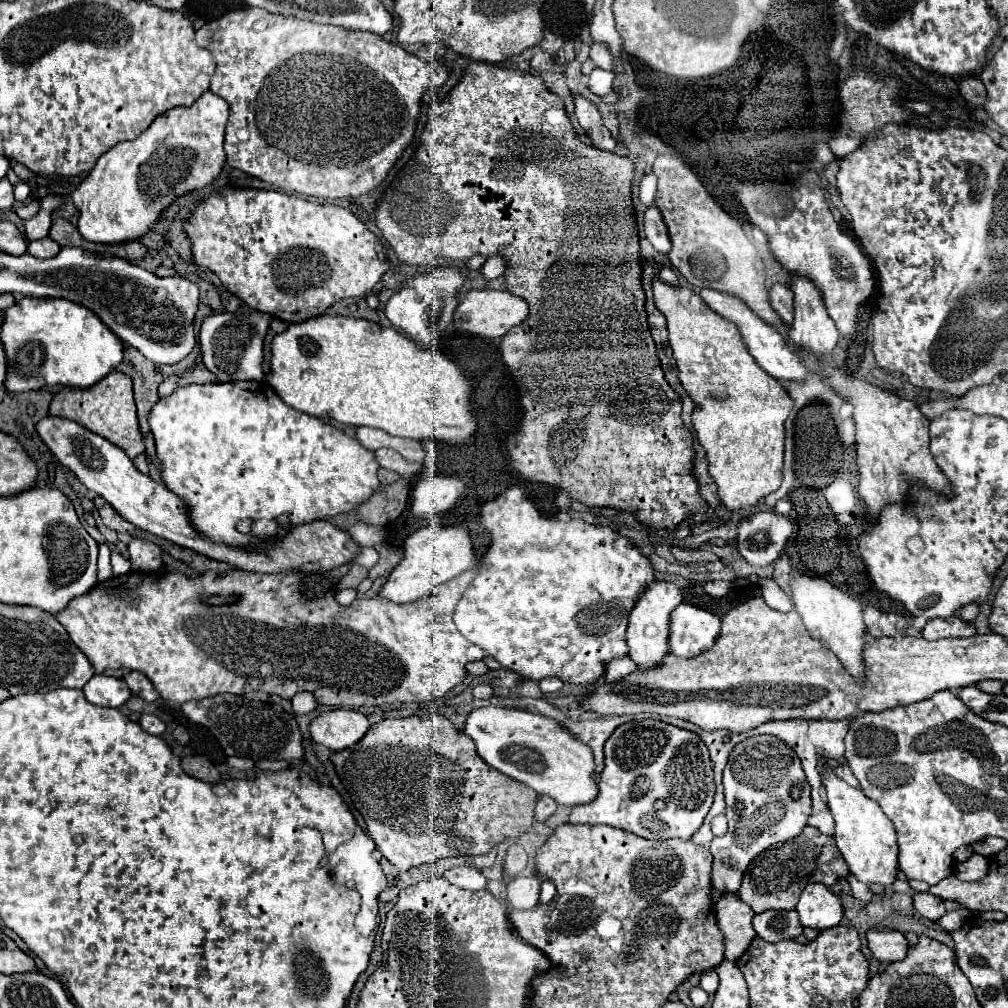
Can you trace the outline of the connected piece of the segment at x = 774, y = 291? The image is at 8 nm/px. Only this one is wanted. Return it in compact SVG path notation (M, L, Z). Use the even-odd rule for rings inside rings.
M776 283L776 285L770 289L770 305L772 305L772 309L780 315L780 319L782 319L784 325L790 325L792 319L794 319L792 299L794 299L794 293L792 293L790 287L786 287L786 285Z

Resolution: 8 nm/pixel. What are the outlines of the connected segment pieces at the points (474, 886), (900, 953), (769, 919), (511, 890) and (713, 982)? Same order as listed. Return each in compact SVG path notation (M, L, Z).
M458 865L458 867L450 867L446 873L444 873L444 879L456 887L462 887L462 889L470 889L470 891L478 891L478 889L484 889L486 887L486 877L474 869L474 867L468 867L468 865Z
M884 925L872 927L866 931L866 941L872 957L880 963L894 963L906 957L908 941L900 931L888 929Z
M762 911L754 915L754 931L758 937L766 941L780 941L780 939L794 939L802 935L800 917L796 911Z
M534 875L528 877L516 877L508 883L506 889L506 901L514 909L530 909L538 903L540 895L540 881Z
M712 969L712 971L702 973L700 987L702 987L708 995L714 995L714 993L716 993L716 989L718 989L718 975L716 975L716 971L714 971L714 969Z

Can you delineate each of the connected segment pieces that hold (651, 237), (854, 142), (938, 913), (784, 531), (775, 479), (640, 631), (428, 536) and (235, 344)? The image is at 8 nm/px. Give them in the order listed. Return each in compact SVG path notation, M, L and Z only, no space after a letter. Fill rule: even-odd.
M648 207L644 213L644 235L652 243L652 247L660 253L668 253L670 237L664 225L664 219L656 207Z
M834 136L829 141L830 148L832 149L833 153L838 158L843 158L847 154L855 151L862 145L862 139L860 137L848 137L844 138L841 136Z
M914 893L912 895L912 901L914 901L914 909L924 917L924 919L930 919L930 921L936 921L940 919L946 909L944 909L944 901L932 893Z
M774 511L752 513L738 525L738 553L750 563L766 567L774 563L792 535L792 521Z
M654 277L652 293L656 309L666 315L668 341L678 365L678 379L696 405L692 413L692 425L696 429L698 443L706 451L708 471L718 487L718 501L728 513L756 507L760 499L774 493L782 483L784 423L794 407L794 401L778 379L774 379L758 363L754 363L754 357L750 357L734 323L716 315L694 289L672 287L662 279Z
M654 581L652 587L638 599L636 607L630 613L630 623L626 631L626 641L630 647L630 659L638 665L638 669L652 669L662 663L664 655L668 655L668 623L670 613L674 607L678 607L684 599L686 589L676 587L668 581Z
M424 527L404 541L404 559L382 585L382 597L394 603L412 603L432 593L434 587L478 565L470 533L464 527Z
M252 311L246 315L234 315L234 313L212 313L202 321L202 329L198 335L202 361L208 371L216 375L220 383L228 381L262 381L262 359L264 359L264 337L270 329L272 317L266 313ZM216 345L224 347L224 355L220 359Z

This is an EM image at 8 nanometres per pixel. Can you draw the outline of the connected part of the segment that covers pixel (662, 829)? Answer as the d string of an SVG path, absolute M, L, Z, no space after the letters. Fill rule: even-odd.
M636 719L610 735L604 755L598 795L592 803L574 807L570 823L602 823L658 841L690 839L700 829L714 799L714 779L708 749L696 733L658 719Z

